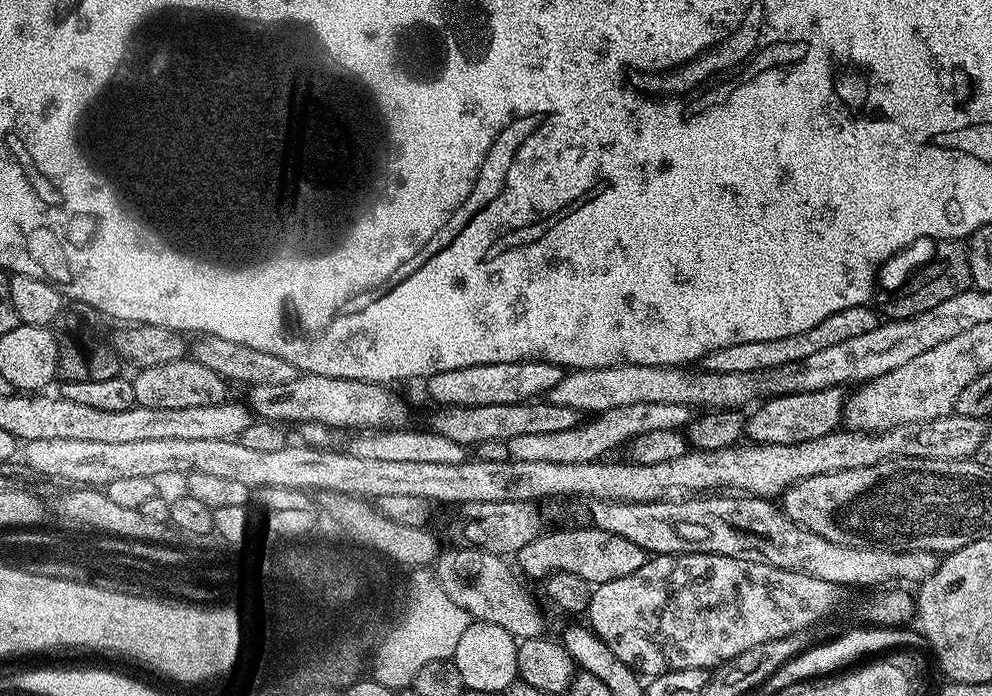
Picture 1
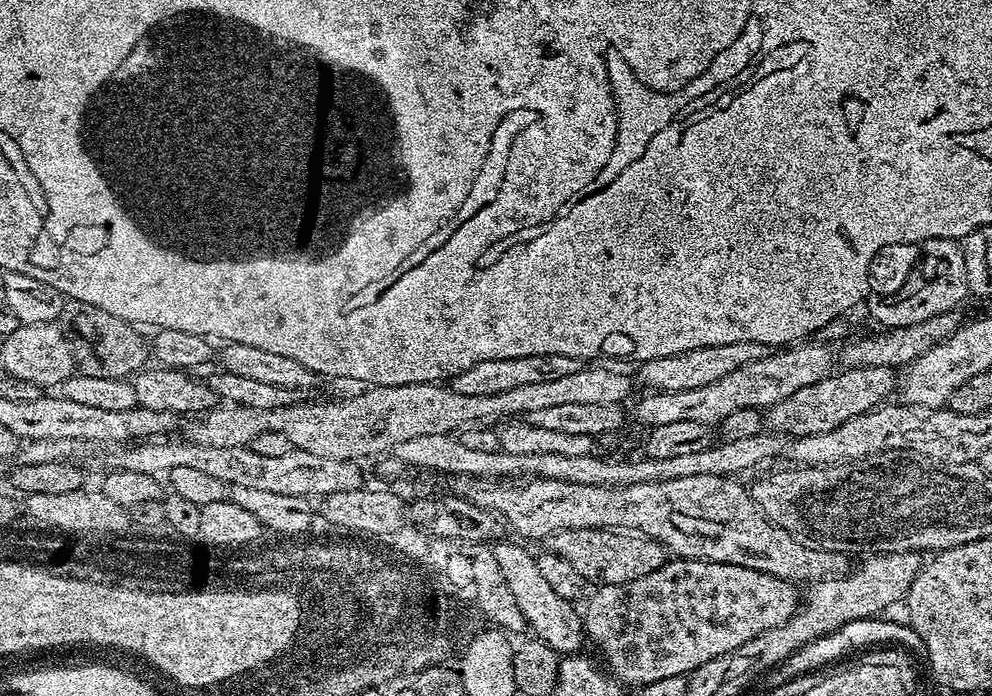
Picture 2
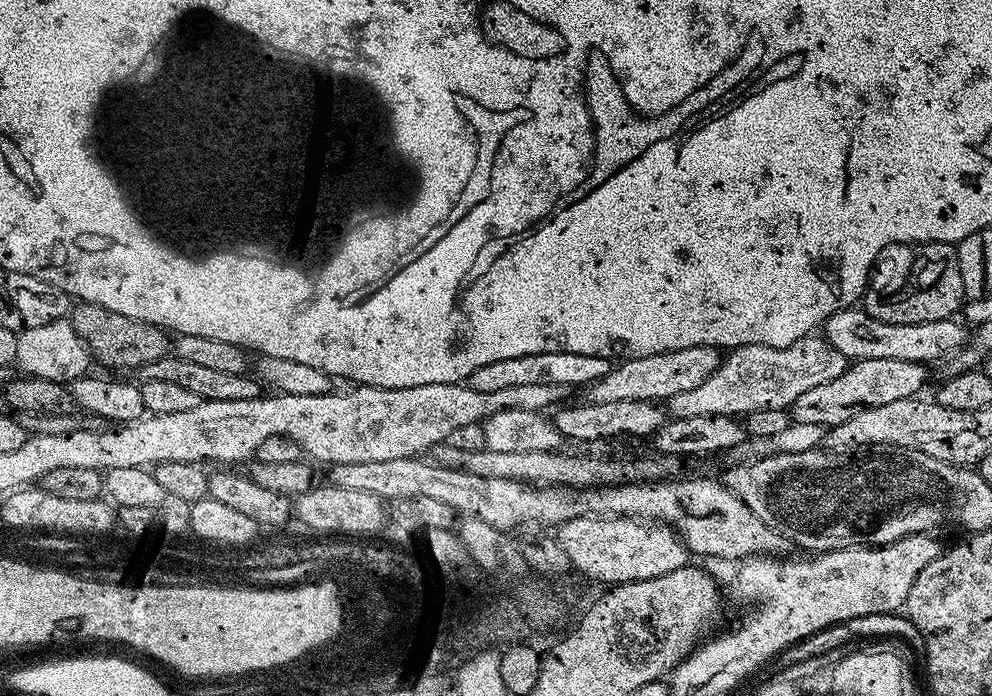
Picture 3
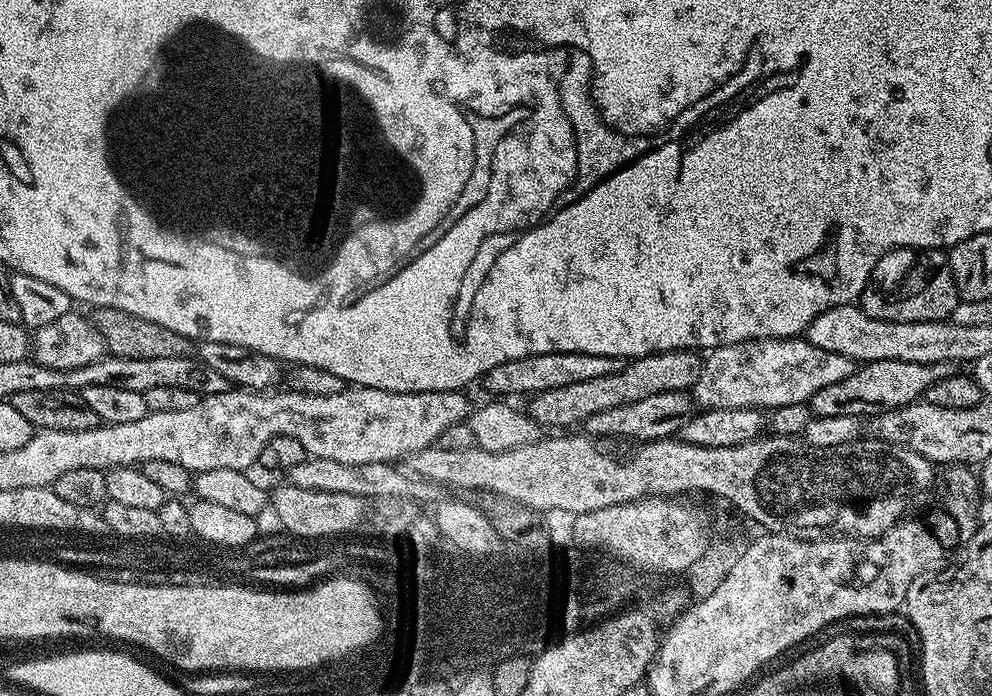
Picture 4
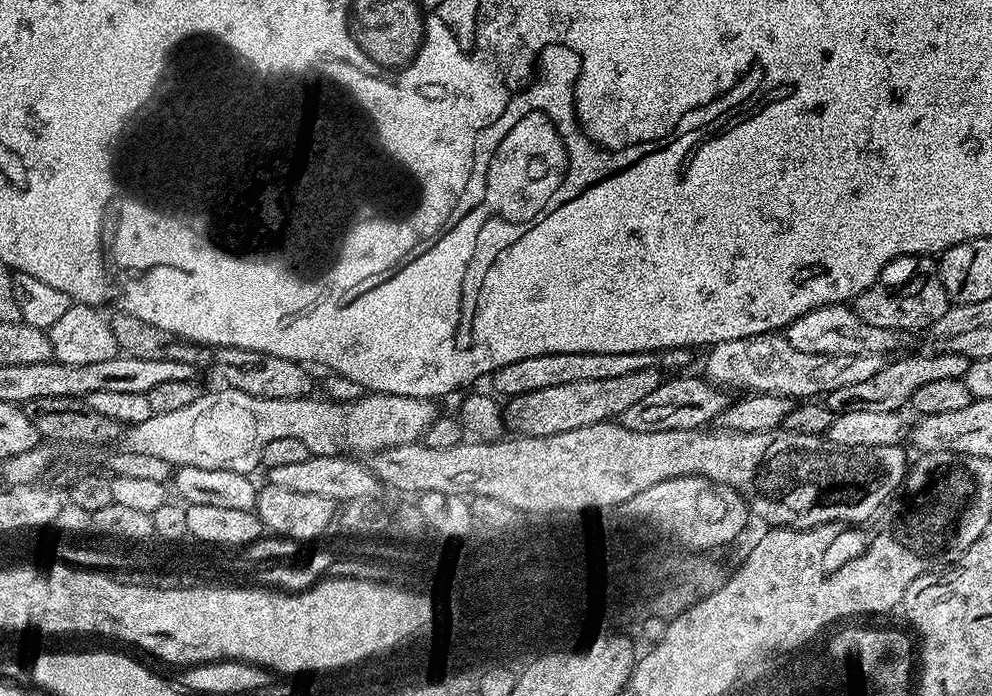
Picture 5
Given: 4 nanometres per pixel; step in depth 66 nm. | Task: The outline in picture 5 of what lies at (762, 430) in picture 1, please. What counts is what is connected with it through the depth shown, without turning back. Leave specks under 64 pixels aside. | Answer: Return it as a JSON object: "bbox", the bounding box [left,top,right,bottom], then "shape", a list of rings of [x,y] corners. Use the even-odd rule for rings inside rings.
{"bbox":[822,350,969,416],"shape":[[[937,350],[937,352],[928,352],[925,356],[904,356],[901,360],[889,359],[878,374],[873,374],[869,379],[863,382],[857,382],[850,386],[842,386],[839,390],[834,390],[823,397],[822,403],[829,408],[833,416],[842,414],[851,414],[857,410],[873,414],[882,414],[883,412],[899,413],[900,407],[907,405],[912,399],[914,390],[921,386],[927,386],[930,382],[938,382],[942,378],[964,379],[969,361],[962,354],[954,354]]]}

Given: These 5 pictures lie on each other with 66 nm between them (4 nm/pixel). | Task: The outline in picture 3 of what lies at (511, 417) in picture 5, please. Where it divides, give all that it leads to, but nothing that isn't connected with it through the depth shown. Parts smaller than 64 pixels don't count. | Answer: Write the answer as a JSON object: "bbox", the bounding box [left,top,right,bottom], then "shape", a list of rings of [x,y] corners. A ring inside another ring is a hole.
{"bbox":[587,346,722,403],"shape":[[[690,346],[686,350],[670,350],[662,354],[646,354],[646,358],[621,359],[602,378],[587,389],[587,403],[594,402],[667,402],[674,394],[696,389],[714,370],[722,359],[721,349],[710,346]]]}

